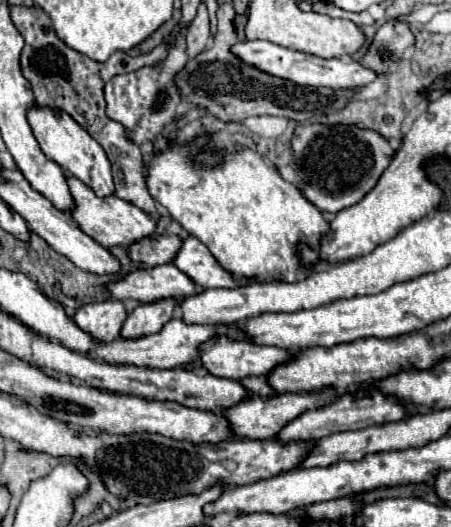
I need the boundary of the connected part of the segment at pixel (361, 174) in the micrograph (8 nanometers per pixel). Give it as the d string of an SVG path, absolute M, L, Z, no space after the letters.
M310 124L310 126L296 126L292 136L292 152L294 152L294 170L302 182L306 182L300 192L304 198L314 204L320 212L340 212L348 206L358 204L378 182L380 174L390 164L396 150L390 142L374 130L364 130L354 124Z

